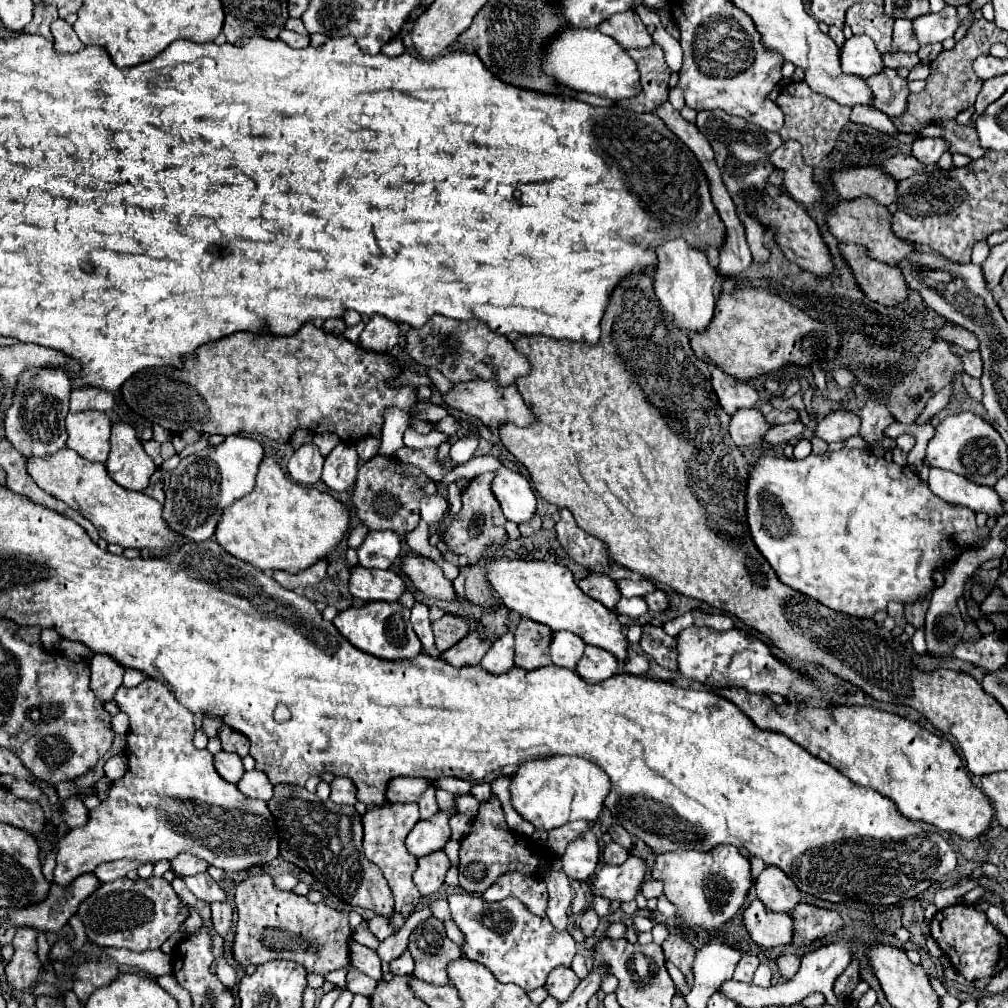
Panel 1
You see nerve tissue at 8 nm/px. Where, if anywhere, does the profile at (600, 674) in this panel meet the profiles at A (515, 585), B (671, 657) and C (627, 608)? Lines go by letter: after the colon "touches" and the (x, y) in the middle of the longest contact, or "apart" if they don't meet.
A: touches (606, 650)
B: apart
C: apart

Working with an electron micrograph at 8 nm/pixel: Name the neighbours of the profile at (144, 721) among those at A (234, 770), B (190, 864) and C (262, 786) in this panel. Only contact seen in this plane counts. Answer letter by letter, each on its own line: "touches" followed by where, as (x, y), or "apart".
A: touches (219, 773)
B: touches (192, 854)
C: touches (249, 796)

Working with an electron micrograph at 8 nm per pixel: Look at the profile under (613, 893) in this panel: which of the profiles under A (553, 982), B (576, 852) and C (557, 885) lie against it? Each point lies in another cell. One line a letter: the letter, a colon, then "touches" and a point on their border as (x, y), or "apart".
A: apart
B: touches (594, 874)
C: apart

